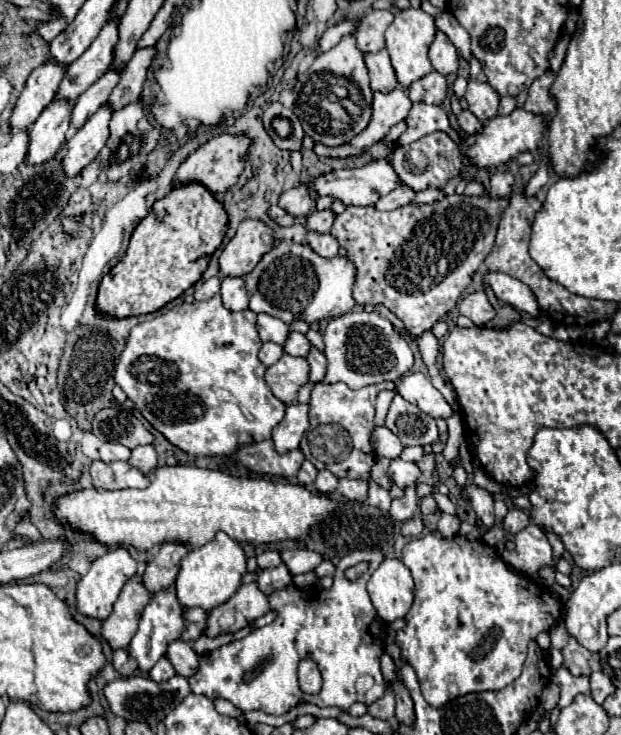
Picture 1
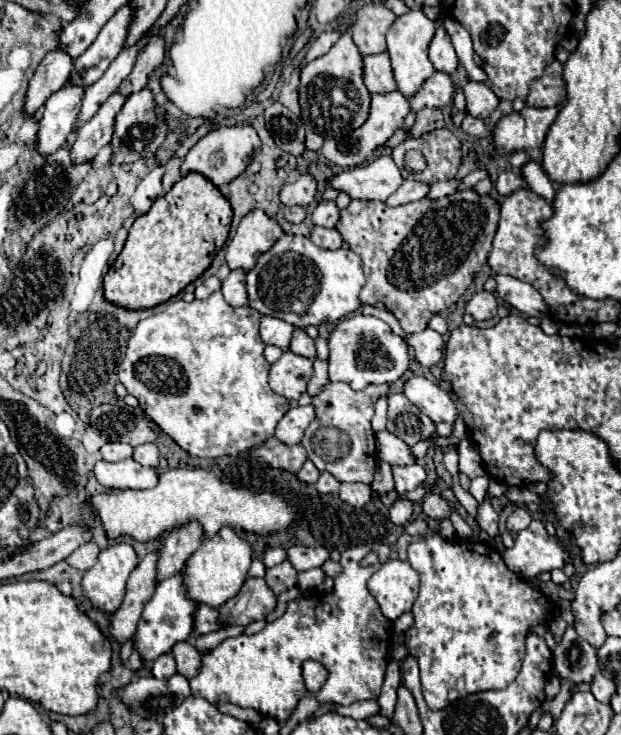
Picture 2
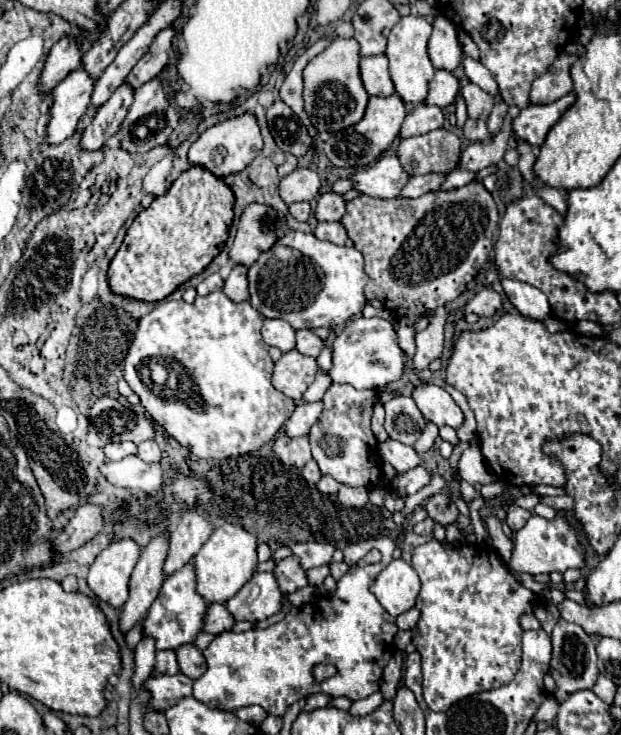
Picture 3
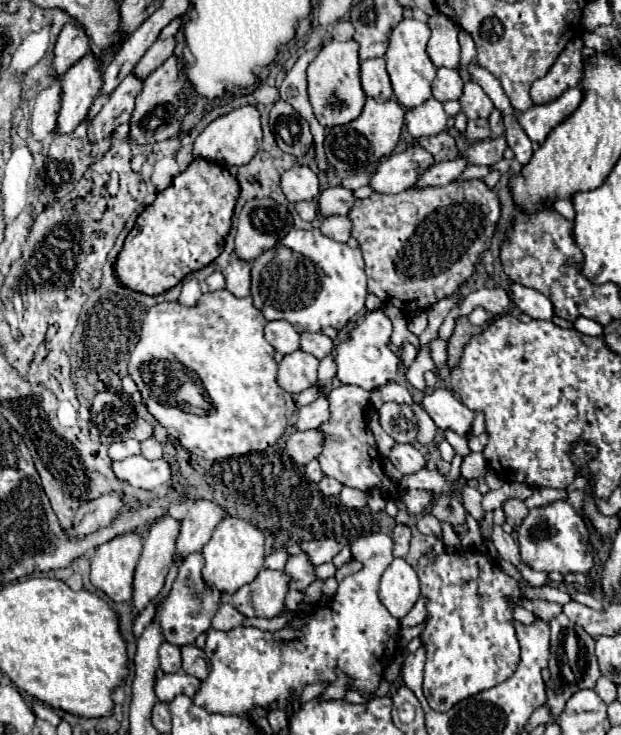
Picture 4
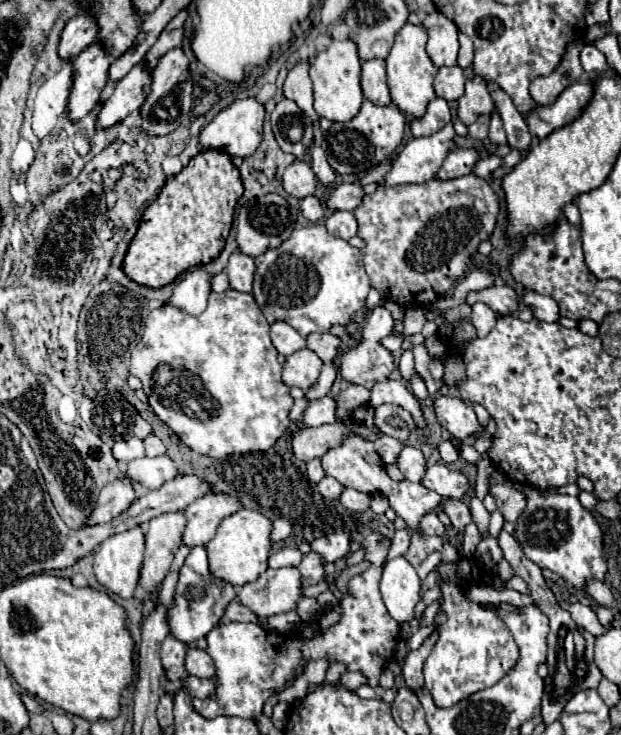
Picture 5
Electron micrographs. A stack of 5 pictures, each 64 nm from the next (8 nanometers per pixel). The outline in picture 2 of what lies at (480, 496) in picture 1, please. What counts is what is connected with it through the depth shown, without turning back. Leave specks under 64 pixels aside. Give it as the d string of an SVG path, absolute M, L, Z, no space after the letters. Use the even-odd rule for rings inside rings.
M484 498L482 502L478 502L478 516L476 516L478 526L488 532L492 538L498 538L498 514L492 508L490 500Z

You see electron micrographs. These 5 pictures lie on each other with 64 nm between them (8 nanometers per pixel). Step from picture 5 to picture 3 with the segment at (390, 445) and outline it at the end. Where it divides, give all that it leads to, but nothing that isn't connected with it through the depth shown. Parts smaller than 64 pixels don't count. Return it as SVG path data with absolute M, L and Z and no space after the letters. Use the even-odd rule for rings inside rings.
M380 402L374 406L371 418L371 429L372 432L376 434L378 440L386 440L386 438L388 438L388 434L386 430L384 430L384 406L382 406Z

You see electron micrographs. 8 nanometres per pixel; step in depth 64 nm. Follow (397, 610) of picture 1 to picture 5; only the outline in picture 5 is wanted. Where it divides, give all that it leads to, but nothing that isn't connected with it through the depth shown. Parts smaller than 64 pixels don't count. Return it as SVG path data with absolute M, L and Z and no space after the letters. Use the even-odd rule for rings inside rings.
M394 558L384 566L380 594L396 622L408 622L420 600L420 578L406 558Z

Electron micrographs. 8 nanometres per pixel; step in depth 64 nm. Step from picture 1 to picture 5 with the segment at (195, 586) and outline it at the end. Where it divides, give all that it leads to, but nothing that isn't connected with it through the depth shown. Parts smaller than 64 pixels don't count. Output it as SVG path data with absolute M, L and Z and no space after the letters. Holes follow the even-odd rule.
M240 510L222 520L218 526L216 536L206 544L208 550L208 564L210 574L224 582L230 582L234 588L254 582L260 572L268 568L268 554L270 554L270 530L272 522L254 510Z

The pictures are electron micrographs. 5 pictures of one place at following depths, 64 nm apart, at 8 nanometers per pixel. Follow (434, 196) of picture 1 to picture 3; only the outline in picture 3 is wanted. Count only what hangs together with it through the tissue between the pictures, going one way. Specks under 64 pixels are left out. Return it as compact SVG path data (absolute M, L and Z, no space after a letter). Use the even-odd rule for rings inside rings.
M456 168L456 172L450 172L446 176L446 180L442 182L442 186L438 190L456 190L456 188L462 188L466 184L470 184L474 180L474 172L466 172L466 170L460 170Z

